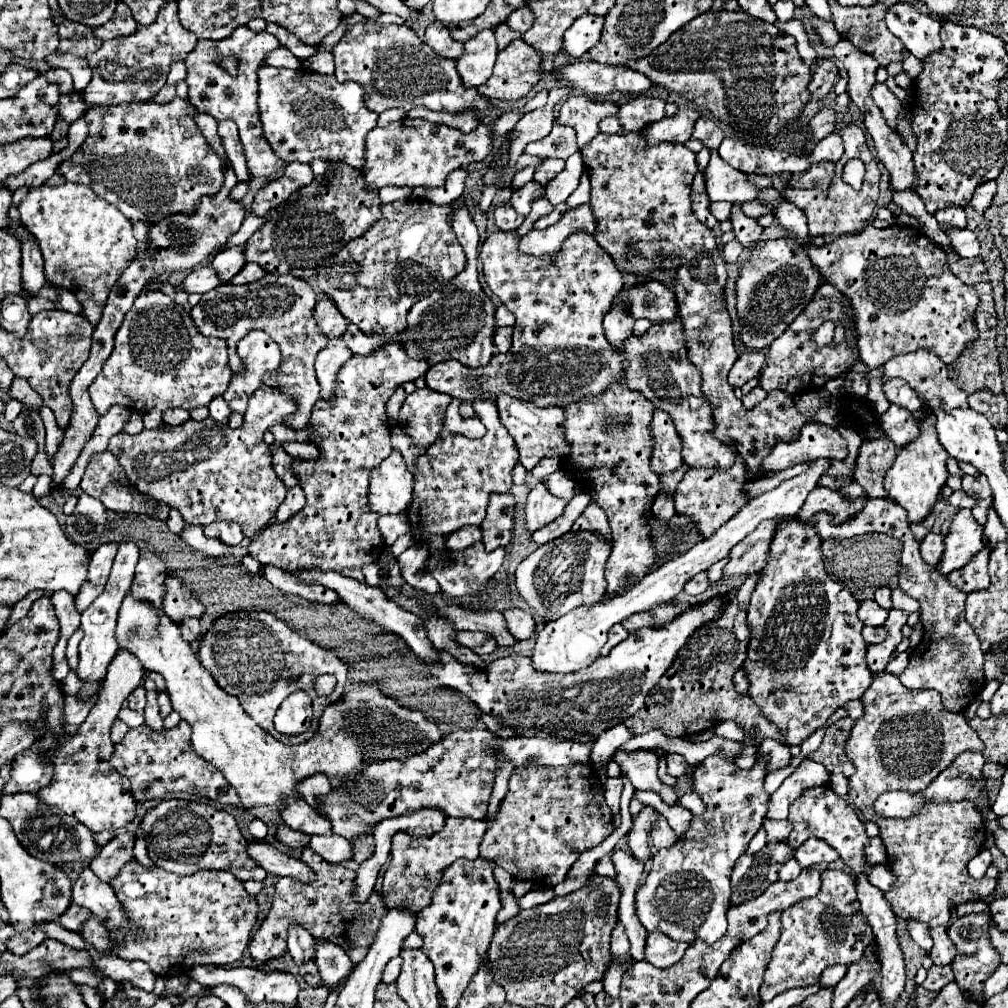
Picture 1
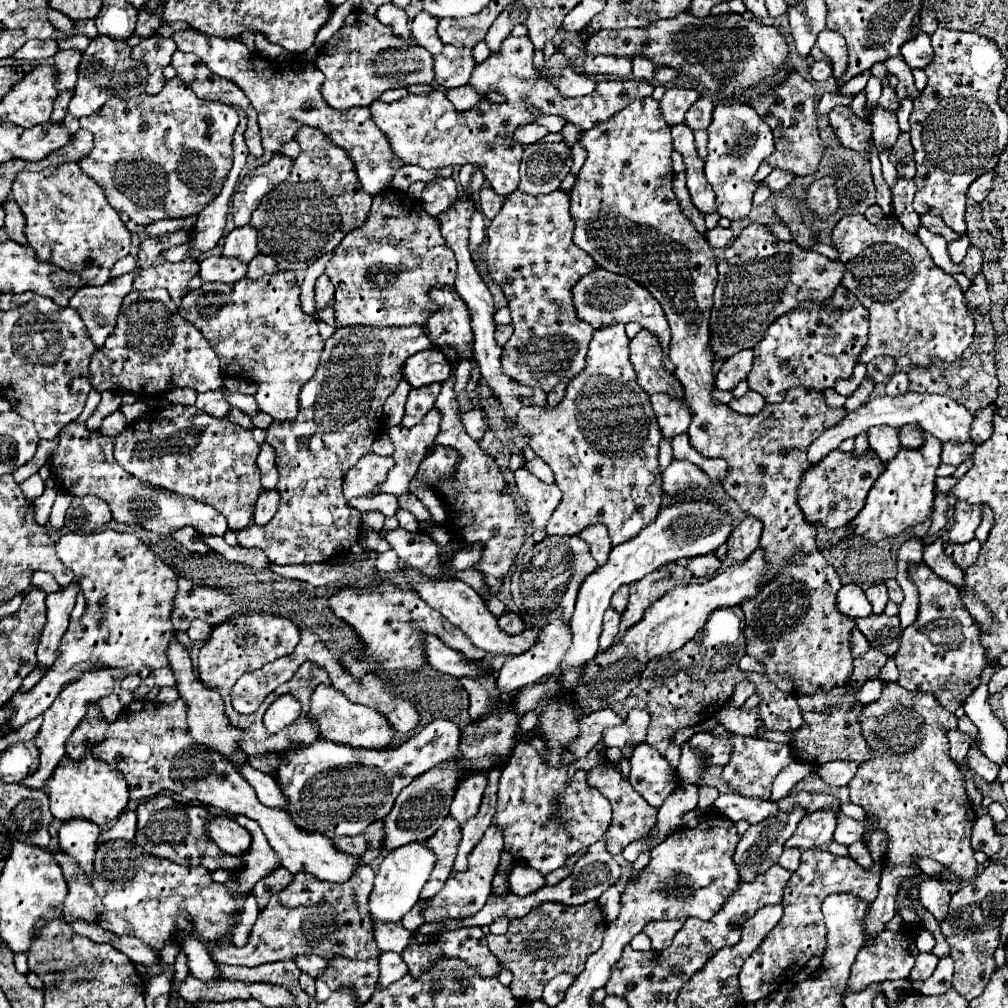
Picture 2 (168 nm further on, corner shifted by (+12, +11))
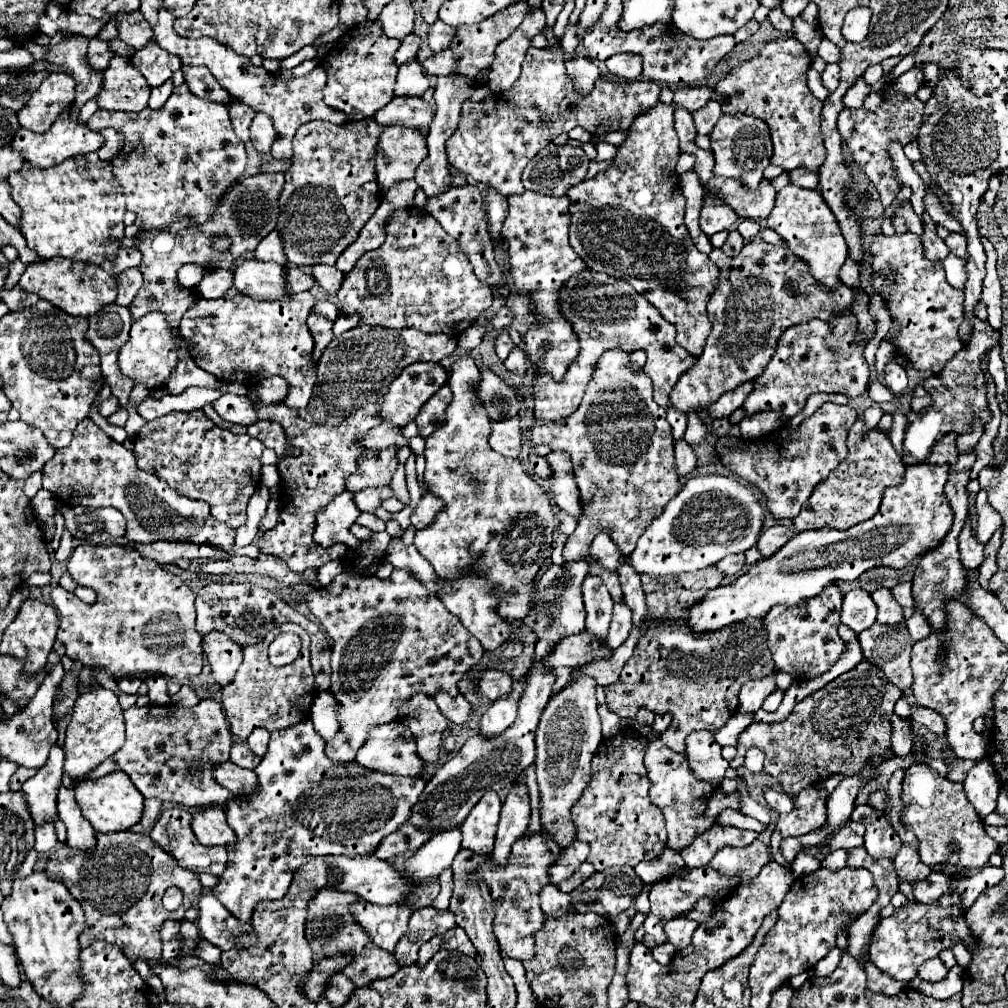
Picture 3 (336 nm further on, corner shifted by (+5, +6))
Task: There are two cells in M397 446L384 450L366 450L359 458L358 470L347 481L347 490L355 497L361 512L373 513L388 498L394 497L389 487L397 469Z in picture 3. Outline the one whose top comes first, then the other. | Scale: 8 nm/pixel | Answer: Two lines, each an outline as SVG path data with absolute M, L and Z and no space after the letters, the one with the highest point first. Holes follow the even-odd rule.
M397 446L384 450L366 450L359 458L358 470L347 481L347 490L352 495L373 487L389 486L397 469Z
M389 486L373 487L353 494L353 497L361 512L373 513L379 506L383 507L388 498L393 498L394 492Z

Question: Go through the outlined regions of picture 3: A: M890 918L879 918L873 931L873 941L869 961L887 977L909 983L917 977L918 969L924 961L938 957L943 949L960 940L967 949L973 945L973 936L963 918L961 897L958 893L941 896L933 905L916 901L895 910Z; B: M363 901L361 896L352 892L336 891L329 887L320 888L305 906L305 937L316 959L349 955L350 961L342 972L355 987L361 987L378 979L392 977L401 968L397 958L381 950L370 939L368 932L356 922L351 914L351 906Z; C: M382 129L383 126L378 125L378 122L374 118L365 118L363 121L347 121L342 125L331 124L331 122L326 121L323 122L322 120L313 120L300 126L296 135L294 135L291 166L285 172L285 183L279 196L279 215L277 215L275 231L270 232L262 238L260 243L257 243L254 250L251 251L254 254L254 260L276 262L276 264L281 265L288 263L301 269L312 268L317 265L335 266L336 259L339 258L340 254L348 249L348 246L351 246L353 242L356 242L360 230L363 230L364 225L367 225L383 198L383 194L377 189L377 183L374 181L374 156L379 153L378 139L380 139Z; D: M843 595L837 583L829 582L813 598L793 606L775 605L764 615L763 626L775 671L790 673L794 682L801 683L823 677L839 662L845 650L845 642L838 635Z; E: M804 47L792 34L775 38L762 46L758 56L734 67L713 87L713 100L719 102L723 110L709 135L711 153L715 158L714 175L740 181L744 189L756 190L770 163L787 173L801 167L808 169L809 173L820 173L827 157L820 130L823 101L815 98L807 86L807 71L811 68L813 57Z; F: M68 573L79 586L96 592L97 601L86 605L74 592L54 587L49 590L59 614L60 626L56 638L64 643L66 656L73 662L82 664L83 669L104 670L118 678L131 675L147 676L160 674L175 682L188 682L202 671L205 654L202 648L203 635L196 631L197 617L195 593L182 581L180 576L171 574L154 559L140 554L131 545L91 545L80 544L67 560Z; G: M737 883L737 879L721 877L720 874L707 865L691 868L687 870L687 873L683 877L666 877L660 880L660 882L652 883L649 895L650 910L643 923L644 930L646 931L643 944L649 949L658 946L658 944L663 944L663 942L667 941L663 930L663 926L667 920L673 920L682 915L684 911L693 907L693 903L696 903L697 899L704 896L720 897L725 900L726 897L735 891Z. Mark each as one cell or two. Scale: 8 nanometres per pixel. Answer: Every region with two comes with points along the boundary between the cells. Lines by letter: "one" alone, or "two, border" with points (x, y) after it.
A: one
B: one
C: two, border (274, 232), (278, 235), (282, 246), (285, 263)
D: one
E: two, border (723, 113), (747, 113), (759, 117), (767, 125), (772, 143), (769, 159), (771, 162)
F: one
G: one

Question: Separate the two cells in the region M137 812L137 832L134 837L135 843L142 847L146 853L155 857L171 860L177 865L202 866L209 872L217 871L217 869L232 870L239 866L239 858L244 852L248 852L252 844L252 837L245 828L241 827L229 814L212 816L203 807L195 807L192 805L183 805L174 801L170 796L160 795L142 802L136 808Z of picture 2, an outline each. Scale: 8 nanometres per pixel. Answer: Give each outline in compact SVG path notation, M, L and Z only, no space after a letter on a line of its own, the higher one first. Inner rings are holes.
M159 794L142 802L137 806L136 812L138 823L134 840L146 853L171 860L177 865L190 868L202 866L209 872L222 868L232 870L239 866L237 857L222 852L214 841L208 839L204 828L211 814L205 808L183 805L174 801L170 796Z
M229 814L211 815L204 829L208 834L208 839L214 841L222 852L238 859L243 856L244 852L248 852L252 844L250 833L231 819Z

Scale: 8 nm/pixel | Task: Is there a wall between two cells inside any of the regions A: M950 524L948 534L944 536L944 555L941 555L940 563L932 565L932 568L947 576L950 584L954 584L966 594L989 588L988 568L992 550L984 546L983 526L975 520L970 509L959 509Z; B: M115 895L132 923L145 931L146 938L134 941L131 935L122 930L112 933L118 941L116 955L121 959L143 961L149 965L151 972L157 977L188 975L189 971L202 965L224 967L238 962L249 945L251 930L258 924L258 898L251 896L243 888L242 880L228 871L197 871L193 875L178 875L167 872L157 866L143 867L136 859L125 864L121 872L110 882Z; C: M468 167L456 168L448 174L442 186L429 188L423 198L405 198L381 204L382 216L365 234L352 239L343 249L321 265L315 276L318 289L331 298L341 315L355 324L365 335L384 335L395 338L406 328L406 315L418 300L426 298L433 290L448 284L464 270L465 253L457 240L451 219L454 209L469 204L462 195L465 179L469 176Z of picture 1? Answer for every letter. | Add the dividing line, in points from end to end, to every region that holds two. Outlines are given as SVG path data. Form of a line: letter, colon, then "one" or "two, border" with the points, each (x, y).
A: two, border (984, 547), (962, 567), (946, 575)
B: one
C: two, border (462, 195), (448, 203), (442, 204), (433, 203), (424, 198)

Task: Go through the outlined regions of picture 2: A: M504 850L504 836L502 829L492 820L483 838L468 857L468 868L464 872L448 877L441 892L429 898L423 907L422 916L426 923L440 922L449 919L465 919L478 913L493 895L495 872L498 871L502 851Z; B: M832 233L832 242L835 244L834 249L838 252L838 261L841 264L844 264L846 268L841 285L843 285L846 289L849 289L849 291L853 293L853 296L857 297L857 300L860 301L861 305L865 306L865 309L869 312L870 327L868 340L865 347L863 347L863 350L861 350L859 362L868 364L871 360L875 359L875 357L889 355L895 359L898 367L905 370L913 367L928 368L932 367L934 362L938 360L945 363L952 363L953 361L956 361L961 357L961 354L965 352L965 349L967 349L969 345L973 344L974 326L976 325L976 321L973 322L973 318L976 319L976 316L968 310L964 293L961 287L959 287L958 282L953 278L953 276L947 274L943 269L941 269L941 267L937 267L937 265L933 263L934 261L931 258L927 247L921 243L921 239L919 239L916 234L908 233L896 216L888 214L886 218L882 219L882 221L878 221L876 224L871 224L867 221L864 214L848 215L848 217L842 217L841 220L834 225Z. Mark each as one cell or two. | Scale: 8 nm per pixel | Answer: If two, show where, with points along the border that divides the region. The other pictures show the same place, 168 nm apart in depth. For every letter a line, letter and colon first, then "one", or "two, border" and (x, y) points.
A: one
B: one

